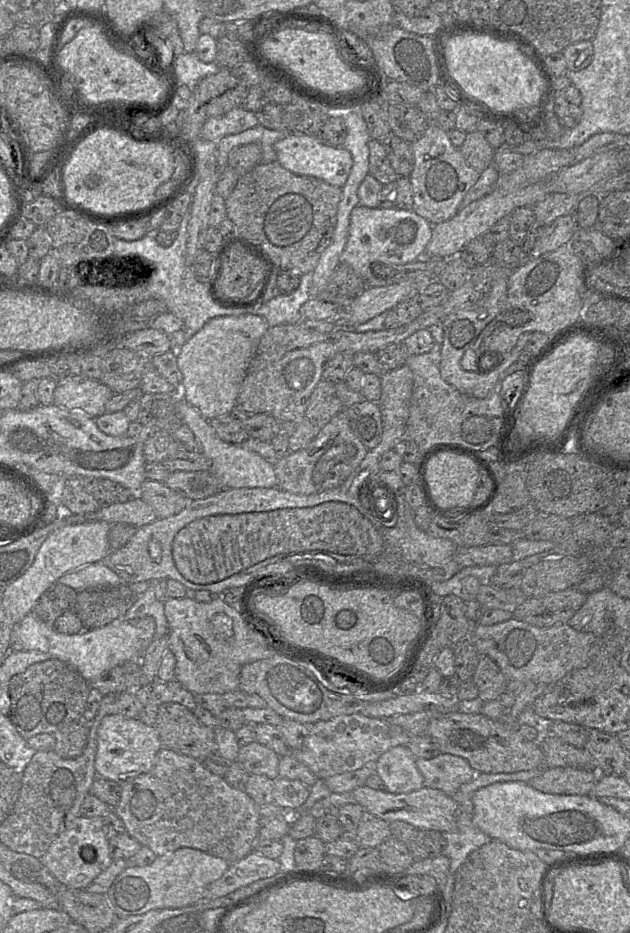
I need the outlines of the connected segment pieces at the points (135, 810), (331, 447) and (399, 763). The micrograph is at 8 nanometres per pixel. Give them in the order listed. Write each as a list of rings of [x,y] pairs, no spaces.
[[[162,747],[150,771],[120,785],[121,798],[114,812],[123,821],[126,833],[157,856],[179,848],[195,848],[231,864],[254,851],[254,842],[259,833],[260,807],[244,790],[232,787],[224,777],[213,774],[201,761],[191,756]]]
[[[341,412],[321,428],[318,435],[306,448],[294,453],[289,453],[277,461],[271,461],[274,464],[277,487],[283,491],[299,495],[317,494],[337,488],[359,467],[367,452],[367,448],[352,432]]]
[[[399,745],[383,753],[372,768],[383,781],[386,791],[408,793],[423,787],[423,776],[417,768],[416,759],[407,745]]]

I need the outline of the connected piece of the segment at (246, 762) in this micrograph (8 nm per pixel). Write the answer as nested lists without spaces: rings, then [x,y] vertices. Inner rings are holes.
[[[256,741],[240,747],[237,762],[249,774],[260,774],[271,779],[276,779],[279,777],[278,765],[280,758],[272,749]]]

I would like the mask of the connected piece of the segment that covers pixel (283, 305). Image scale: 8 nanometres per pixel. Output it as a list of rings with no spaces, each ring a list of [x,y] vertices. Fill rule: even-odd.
[[[312,273],[300,275],[299,287],[290,294],[278,294],[255,312],[262,315],[269,325],[298,324],[302,319],[301,308],[311,298]]]

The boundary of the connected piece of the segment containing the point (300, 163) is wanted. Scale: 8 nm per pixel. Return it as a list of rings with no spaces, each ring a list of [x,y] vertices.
[[[287,134],[274,144],[277,162],[288,171],[320,179],[330,185],[342,188],[353,166],[353,158],[344,147],[331,147],[320,143],[314,135]]]

